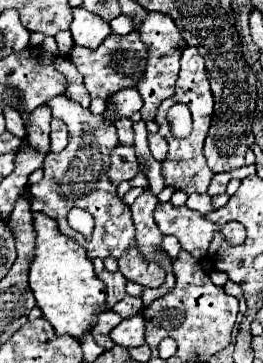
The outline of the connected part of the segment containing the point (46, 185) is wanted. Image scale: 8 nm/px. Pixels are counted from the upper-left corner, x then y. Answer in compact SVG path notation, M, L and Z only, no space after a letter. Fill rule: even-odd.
M55 96L47 102L51 108L53 118L61 118L69 128L69 144L59 154L47 154L43 162L45 176L41 182L31 184L31 210L41 212L57 222L57 228L61 234L67 234L69 238L77 240L85 250L87 256L93 258L107 258L113 256L119 260L123 256L123 250L127 250L129 242L135 236L131 210L123 200L115 194L115 186L107 178L107 166L109 166L109 154L115 144L119 144L113 122L103 120L101 116L91 114L77 102L71 102L67 96ZM71 208L85 208L95 218L95 230L91 238L85 238L83 234L75 232L67 224L67 214Z

